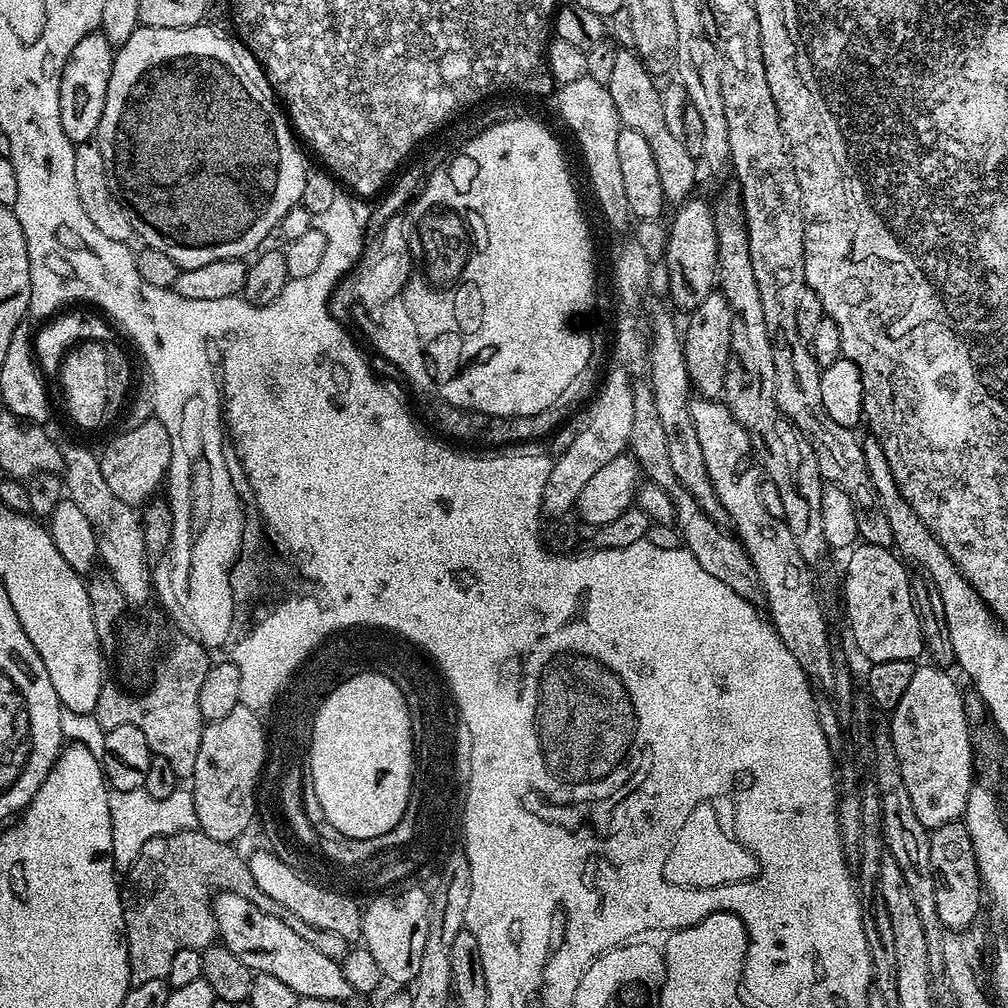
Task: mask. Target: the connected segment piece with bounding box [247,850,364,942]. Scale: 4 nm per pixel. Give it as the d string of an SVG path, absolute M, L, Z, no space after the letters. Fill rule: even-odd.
M271 850L249 855L247 861L258 890L274 898L274 902L287 906L294 914L298 914L298 918L302 918L302 922L310 922L310 926L318 926L322 930L334 930L334 934L342 934L342 938L349 942L361 939L360 927L364 921L361 905L358 906L350 897L343 896L343 891L316 886L306 875L296 873L289 861L276 856Z

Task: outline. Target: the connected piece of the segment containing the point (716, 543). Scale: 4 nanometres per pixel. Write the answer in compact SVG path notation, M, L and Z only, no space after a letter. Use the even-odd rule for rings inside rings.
M636 382L632 386L632 397L634 398L634 426L630 430L630 440L628 448L633 460L640 466L640 471L651 483L662 486L666 494L674 502L674 514L676 523L674 527L680 532L683 547L687 548L689 554L706 570L706 574L711 574L713 578L718 578L718 582L723 582L738 594L738 598L746 598L746 602L757 606L764 604L764 591L758 582L758 570L750 562L746 550L741 546L735 535L723 532L725 529L721 525L715 524L708 515L694 502L694 498L678 482L678 477L674 475L674 470L670 463L670 453L666 447L666 433L662 430L662 421L658 419L658 406L654 406L652 389L647 383Z

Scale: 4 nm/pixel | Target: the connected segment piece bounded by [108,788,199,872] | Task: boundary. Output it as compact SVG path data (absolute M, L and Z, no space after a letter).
M178 788L170 794L170 798L162 799L151 797L144 789L138 791L111 791L108 805L110 806L114 862L117 871L120 872L126 872L133 862L137 860L142 846L150 838L193 831L199 827L192 792L188 788Z

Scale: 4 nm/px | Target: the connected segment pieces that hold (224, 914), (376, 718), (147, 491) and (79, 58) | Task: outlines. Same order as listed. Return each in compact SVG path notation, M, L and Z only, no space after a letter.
M218 892L212 898L212 913L216 919L216 930L225 948L228 948L253 973L274 974L281 982L286 982L297 997L309 1000L342 1000L353 999L354 993L350 982L346 982L346 974L341 961L322 954L315 946L310 946L286 922L274 918L274 914L266 914L266 910L258 910L254 902L242 898L242 894Z
M366 671L338 683L332 691L328 692L319 701L313 715L311 752L308 754L307 767L310 769L310 776L312 772L312 792L316 795L316 800L320 803L320 812L328 819L328 828L333 833L339 833L341 836L349 836L350 839L362 841L364 839L378 838L379 835L386 834L396 827L406 813L408 799L411 797L413 736L408 732L408 722L402 714L402 702L397 692L393 690L392 683L382 680L378 672Z
M155 416L118 435L99 455L99 466L106 484L122 502L139 507L155 495L155 490L167 477L170 458L170 434Z
M97 30L91 32L86 38L82 38L82 42L78 42L78 46L74 46L74 50L62 70L62 78L60 79L62 130L66 130L66 138L70 138L75 145L89 143L96 135L102 118L102 110L106 106L106 86L110 82L113 55L114 45L105 38L103 32Z

